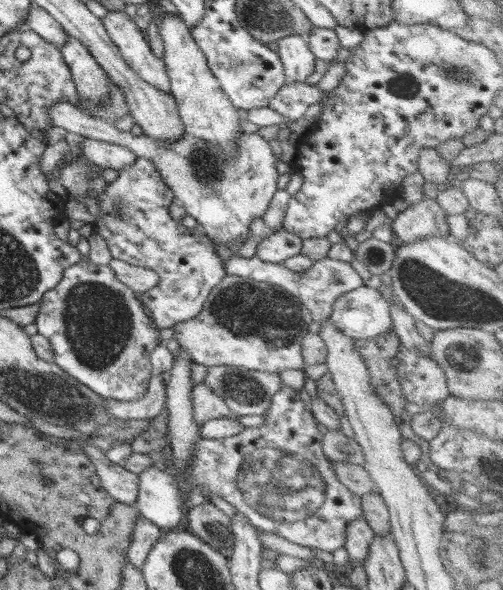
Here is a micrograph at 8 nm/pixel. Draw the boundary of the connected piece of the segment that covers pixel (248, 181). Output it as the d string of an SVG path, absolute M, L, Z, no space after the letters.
M69 102L55 104L47 110L53 126L85 137L79 150L81 155L102 169L122 170L138 160L152 164L163 183L172 190L174 199L182 204L187 215L193 217L202 231L225 248L235 242L245 242L251 232L253 220L262 218L276 192L280 178L276 170L277 160L268 142L256 133L236 134L236 152L226 156L217 144L206 142L189 133L174 142L156 140L151 136L134 136L130 131L119 130L115 123L93 117L85 109Z

